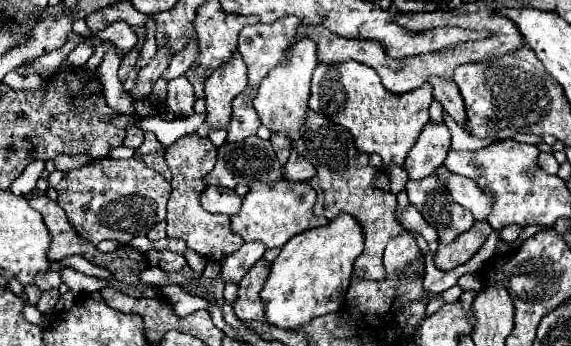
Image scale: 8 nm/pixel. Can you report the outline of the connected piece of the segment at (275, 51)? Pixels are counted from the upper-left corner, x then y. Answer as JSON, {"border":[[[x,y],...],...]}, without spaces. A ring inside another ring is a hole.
{"border":[[[285,16],[273,24],[255,24],[241,30],[237,52],[249,68],[249,86],[259,86],[271,68],[285,58],[285,50],[295,38],[297,26],[297,16]]]}

